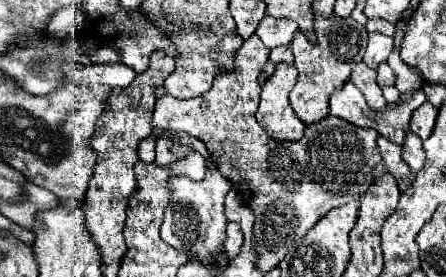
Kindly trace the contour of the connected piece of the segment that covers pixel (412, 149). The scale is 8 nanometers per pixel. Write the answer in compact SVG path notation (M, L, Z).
M412 131L408 133L408 139L404 141L402 145L402 159L406 161L406 165L416 173L424 167L424 161L426 161L426 155L424 155L424 149L422 149L422 139L418 135L414 135Z

